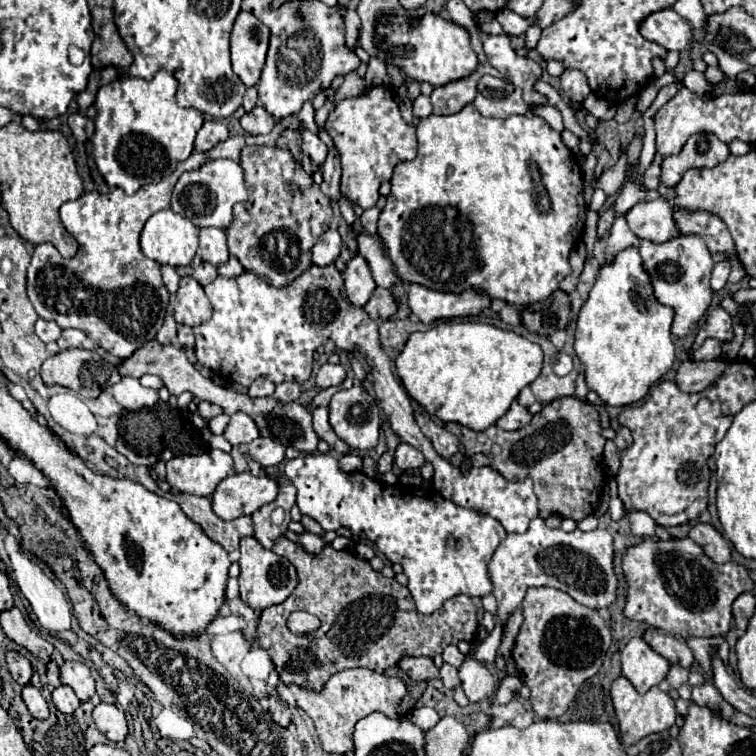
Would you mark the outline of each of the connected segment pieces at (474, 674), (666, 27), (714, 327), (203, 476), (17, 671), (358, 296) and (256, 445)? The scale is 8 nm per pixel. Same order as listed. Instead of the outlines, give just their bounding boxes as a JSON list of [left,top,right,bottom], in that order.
[[458,641,496,703],[640,9,694,51],[692,307,734,349],[166,449,234,497],[6,651,32,685],[342,253,376,307],[248,437,286,469]]

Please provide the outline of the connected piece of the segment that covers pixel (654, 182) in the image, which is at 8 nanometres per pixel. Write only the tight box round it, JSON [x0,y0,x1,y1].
[644,163,660,189]

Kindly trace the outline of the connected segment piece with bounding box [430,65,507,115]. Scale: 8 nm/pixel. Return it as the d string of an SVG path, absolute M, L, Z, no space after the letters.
M478 65L478 69L472 75L450 81L450 83L436 87L432 91L430 99L432 99L432 105L434 105L434 113L436 115L452 115L452 113L458 113L460 109L464 109L468 103L472 103L474 97L476 97L476 85L478 85L480 77L486 75L486 73L492 73L495 77L507 80L493 67Z

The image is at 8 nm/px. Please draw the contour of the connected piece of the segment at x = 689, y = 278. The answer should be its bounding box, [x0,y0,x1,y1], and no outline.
[606,215,712,337]

